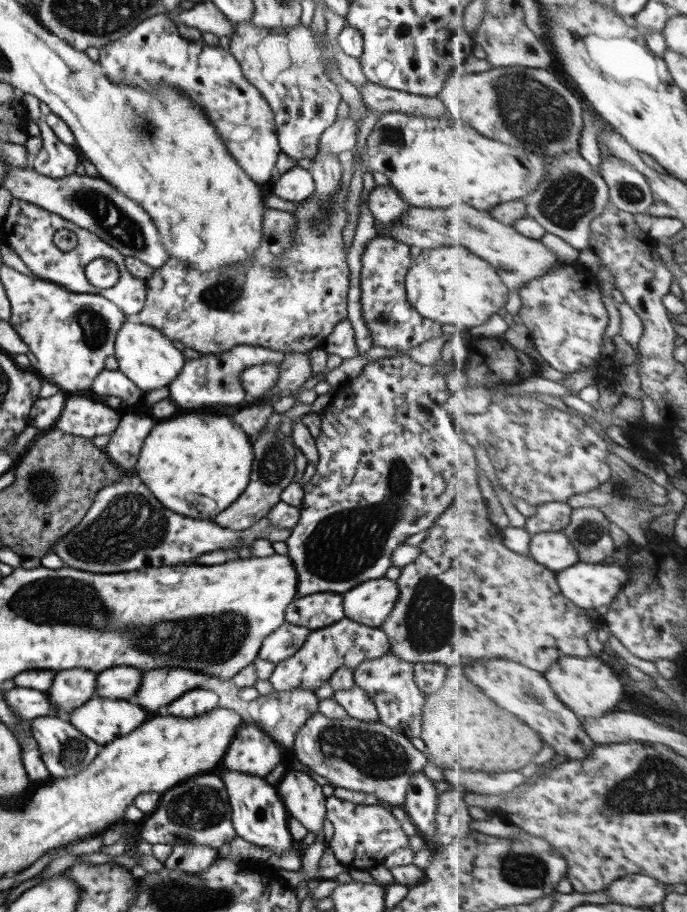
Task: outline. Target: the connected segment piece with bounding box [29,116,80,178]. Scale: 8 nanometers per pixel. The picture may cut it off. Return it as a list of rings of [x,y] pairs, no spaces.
[[[43,116],[29,123],[42,140],[41,149],[37,155],[30,158],[31,168],[49,178],[61,178],[75,172],[75,165],[79,161],[79,154],[75,146],[63,144],[53,131],[45,124]]]

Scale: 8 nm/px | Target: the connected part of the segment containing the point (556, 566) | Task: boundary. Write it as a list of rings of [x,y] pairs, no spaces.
[[[540,532],[530,542],[533,559],[554,573],[575,566],[581,560],[580,553],[570,538],[562,532]]]

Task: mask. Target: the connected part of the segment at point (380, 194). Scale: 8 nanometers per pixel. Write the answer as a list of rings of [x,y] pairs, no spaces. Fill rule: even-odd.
[[[375,185],[366,192],[364,202],[374,218],[377,237],[389,237],[384,234],[384,228],[394,220],[400,219],[400,216],[409,208],[391,185]]]

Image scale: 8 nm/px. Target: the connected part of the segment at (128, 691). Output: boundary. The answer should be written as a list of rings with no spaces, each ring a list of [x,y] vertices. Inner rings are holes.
[[[127,666],[109,668],[105,672],[96,674],[94,682],[94,696],[103,698],[121,698],[127,700],[139,688],[141,672]]]

